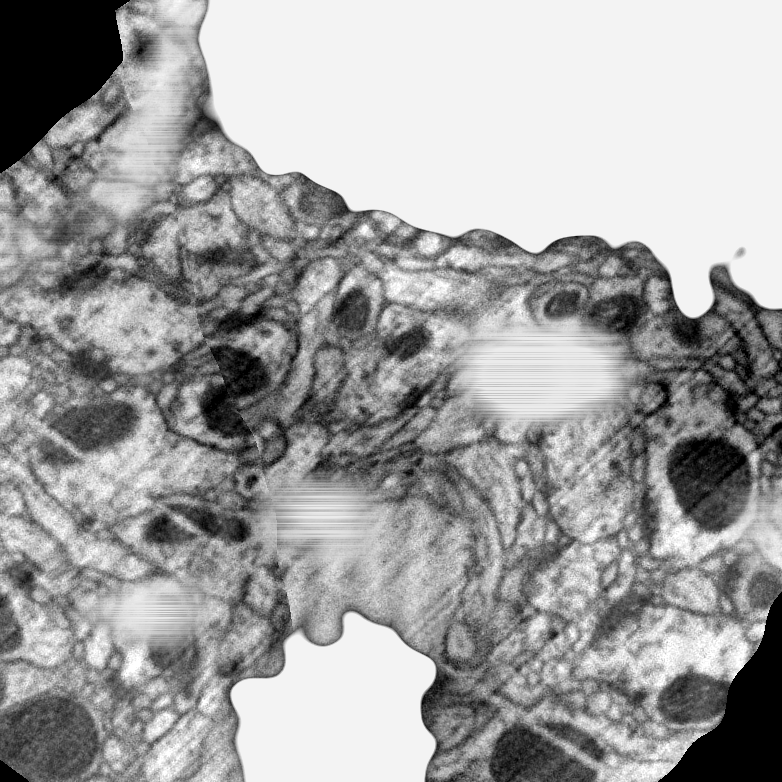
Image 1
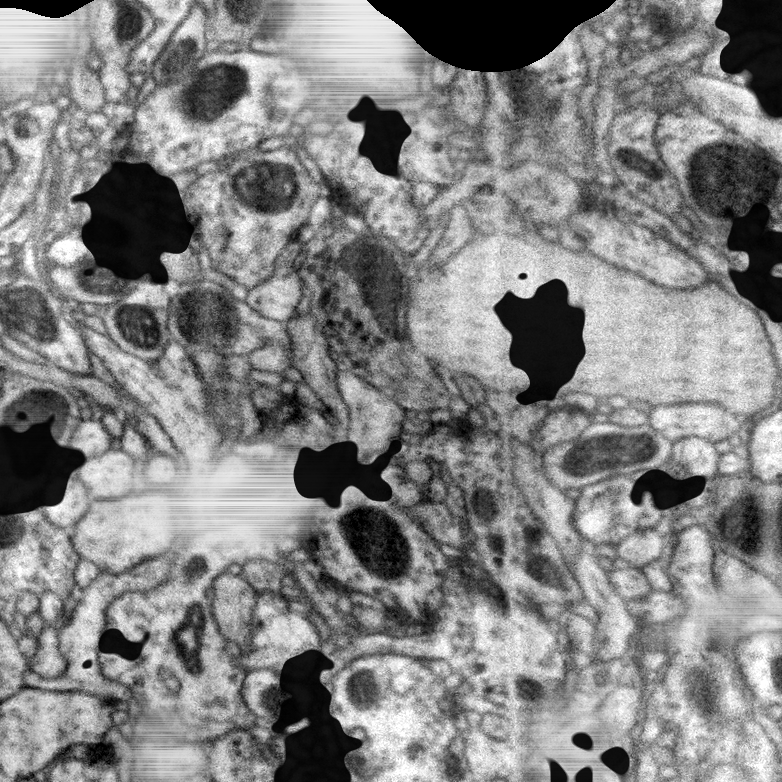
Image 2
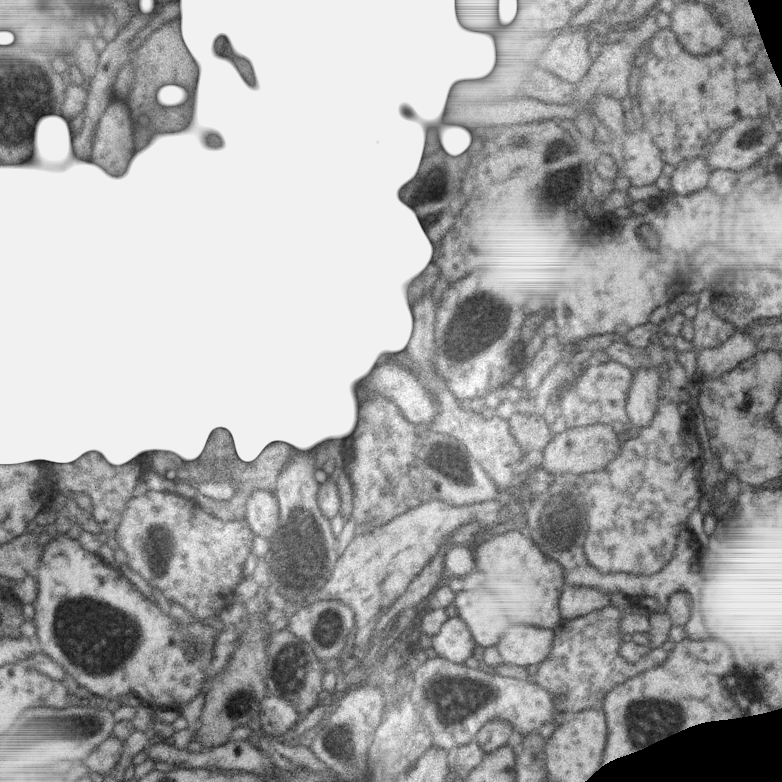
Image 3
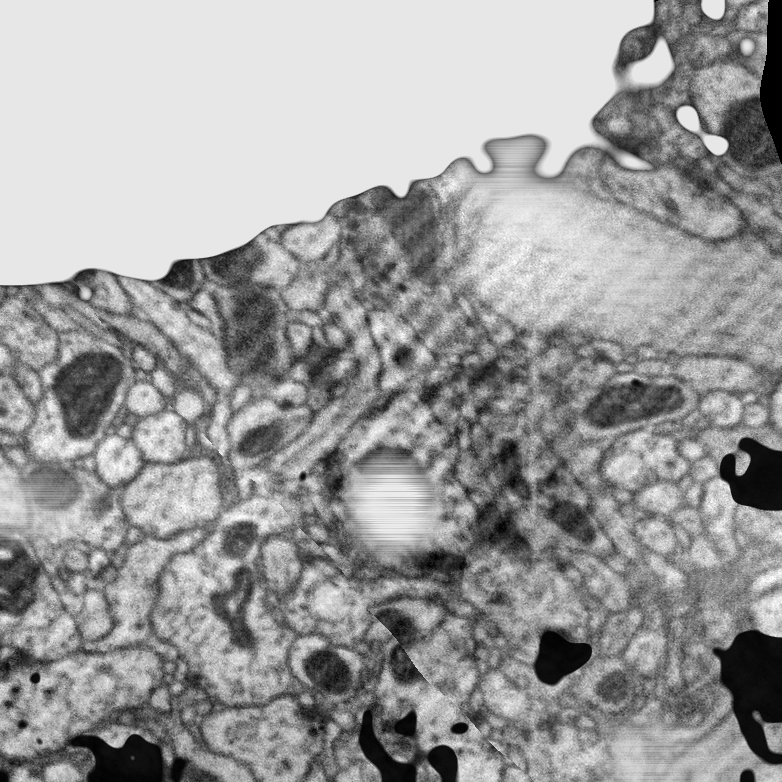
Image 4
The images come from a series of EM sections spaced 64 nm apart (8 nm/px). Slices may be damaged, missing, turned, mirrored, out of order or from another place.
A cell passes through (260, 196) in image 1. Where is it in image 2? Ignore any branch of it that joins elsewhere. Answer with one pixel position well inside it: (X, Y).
(232, 600)

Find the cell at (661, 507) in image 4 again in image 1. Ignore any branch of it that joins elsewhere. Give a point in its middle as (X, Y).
(98, 648)

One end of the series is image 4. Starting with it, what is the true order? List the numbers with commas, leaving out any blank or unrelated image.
4, 2, 3, 1

